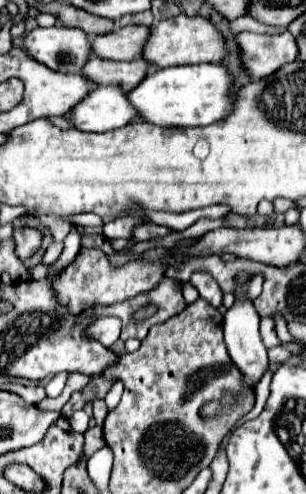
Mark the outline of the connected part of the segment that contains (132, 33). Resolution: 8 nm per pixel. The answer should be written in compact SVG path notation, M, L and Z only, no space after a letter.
M125 26L111 34L95 36L91 40L93 52L107 60L137 60L143 56L143 48L149 40L149 26Z

